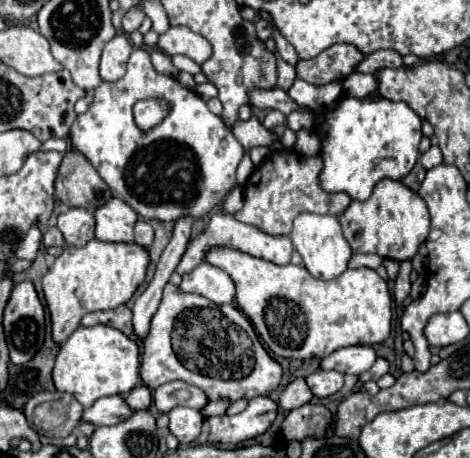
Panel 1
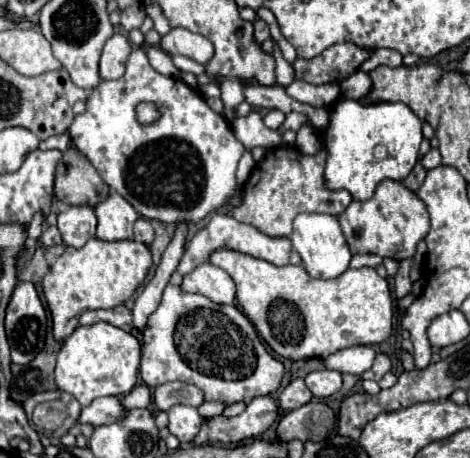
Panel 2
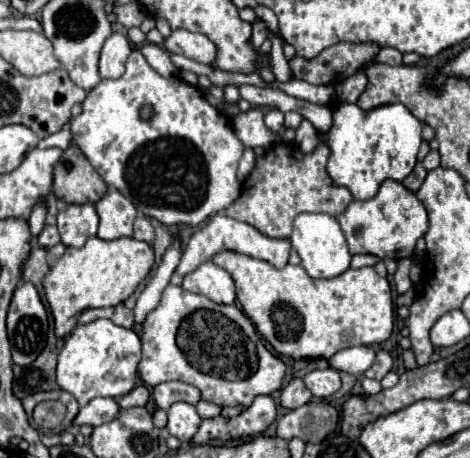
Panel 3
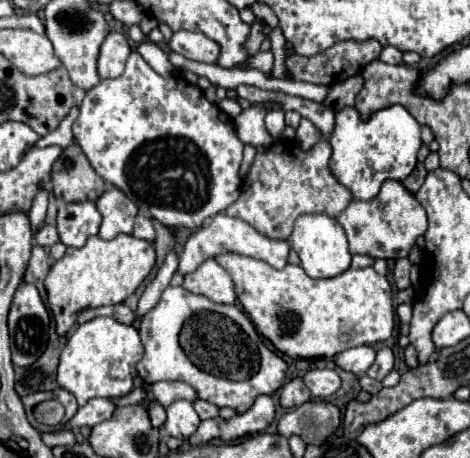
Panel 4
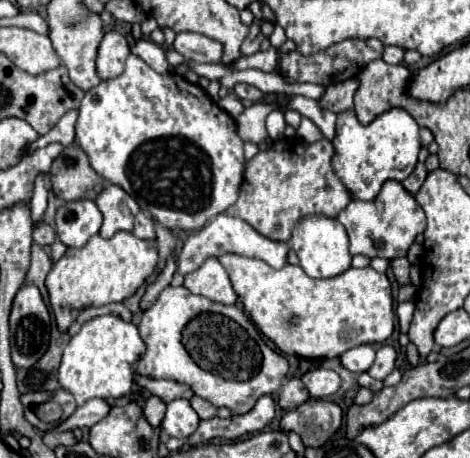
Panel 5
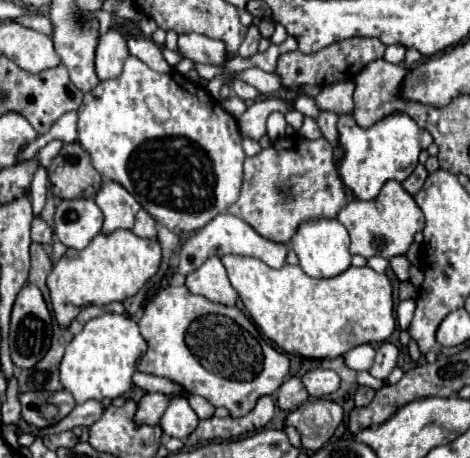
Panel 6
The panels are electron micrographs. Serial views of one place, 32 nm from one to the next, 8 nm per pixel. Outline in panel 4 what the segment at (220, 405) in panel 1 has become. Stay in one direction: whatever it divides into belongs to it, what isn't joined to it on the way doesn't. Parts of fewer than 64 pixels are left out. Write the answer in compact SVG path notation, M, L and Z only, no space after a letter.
M196 398L192 404L194 404L194 410L198 412L198 416L200 416L202 420L206 420L206 418L216 418L216 416L218 416L218 406L214 406L214 404L210 404L210 402L202 400L202 398Z

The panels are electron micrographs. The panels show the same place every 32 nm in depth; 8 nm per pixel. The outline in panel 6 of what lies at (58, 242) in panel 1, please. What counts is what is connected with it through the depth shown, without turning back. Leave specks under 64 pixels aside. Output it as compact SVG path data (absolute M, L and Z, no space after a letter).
M34 216L32 220L32 230L30 230L30 236L32 236L32 242L38 242L38 244L48 244L52 242L52 228L40 218L40 216Z

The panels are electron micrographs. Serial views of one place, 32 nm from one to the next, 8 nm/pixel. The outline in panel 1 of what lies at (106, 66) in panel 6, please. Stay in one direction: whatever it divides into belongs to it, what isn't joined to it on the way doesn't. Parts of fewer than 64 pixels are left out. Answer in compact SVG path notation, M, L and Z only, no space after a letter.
M116 34L102 52L102 60L100 60L100 76L106 82L112 80L120 80L120 76L124 76L126 72L126 62L128 56L132 52L132 42L128 36L124 34Z

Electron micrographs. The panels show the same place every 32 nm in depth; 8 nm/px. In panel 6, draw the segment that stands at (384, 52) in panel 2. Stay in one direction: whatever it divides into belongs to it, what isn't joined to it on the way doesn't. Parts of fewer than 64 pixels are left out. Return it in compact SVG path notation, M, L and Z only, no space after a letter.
M394 44L394 46L388 46L388 48L386 48L384 60L394 62L394 64L400 64L400 62L404 60L404 54L406 54L406 48L400 46L400 44Z

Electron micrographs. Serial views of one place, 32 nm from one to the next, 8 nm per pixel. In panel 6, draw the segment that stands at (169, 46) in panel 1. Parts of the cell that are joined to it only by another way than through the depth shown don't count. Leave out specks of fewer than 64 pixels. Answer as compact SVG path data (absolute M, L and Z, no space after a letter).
M184 34L178 38L178 48L180 52L200 64L210 64L210 66L222 66L226 60L226 44L222 40L208 38L204 34Z

